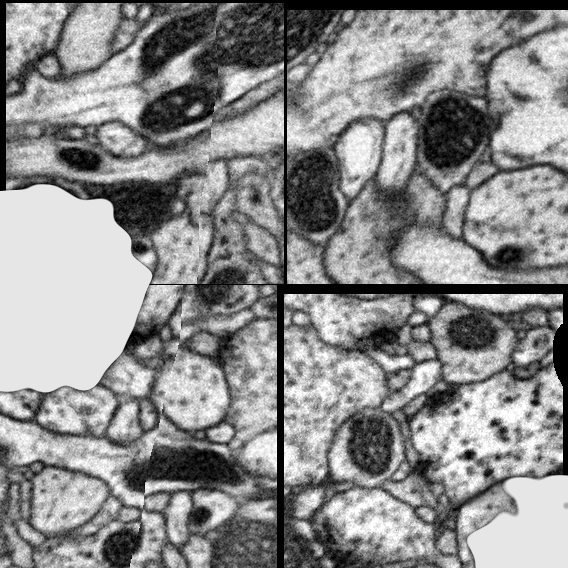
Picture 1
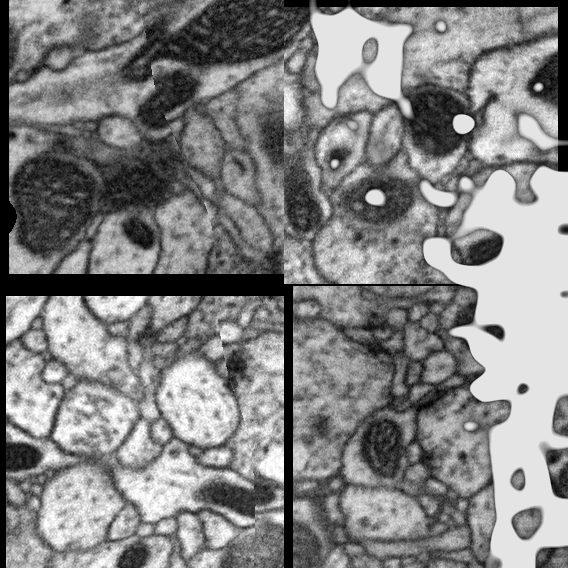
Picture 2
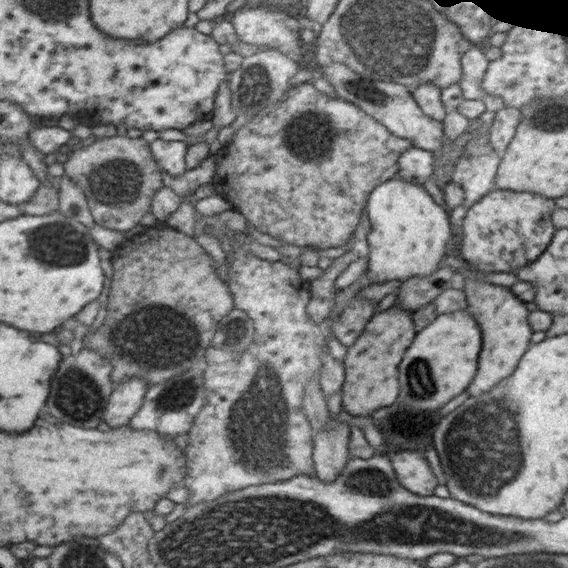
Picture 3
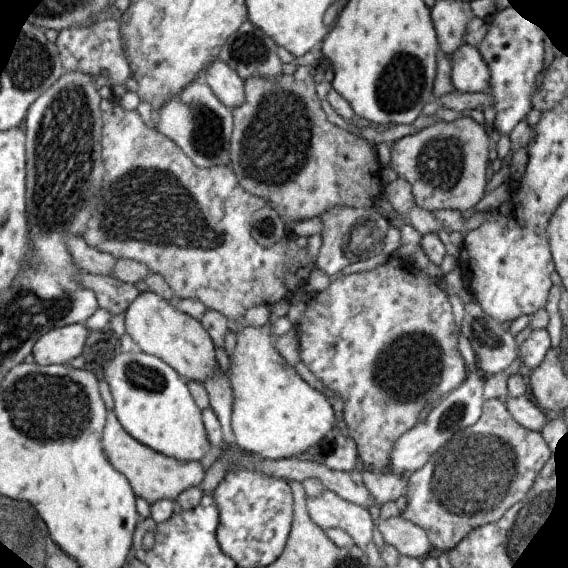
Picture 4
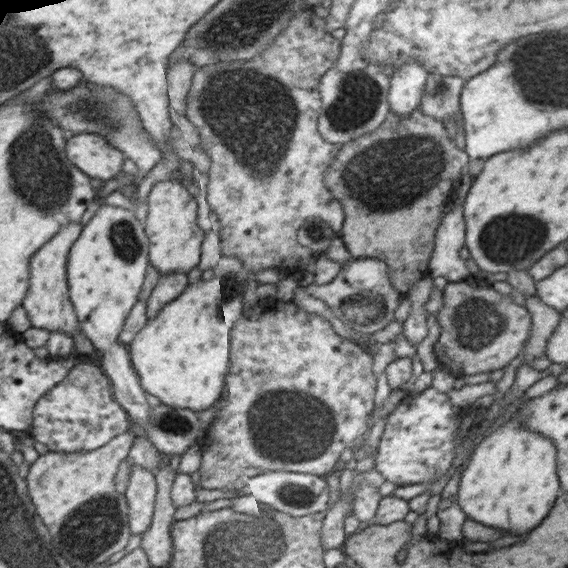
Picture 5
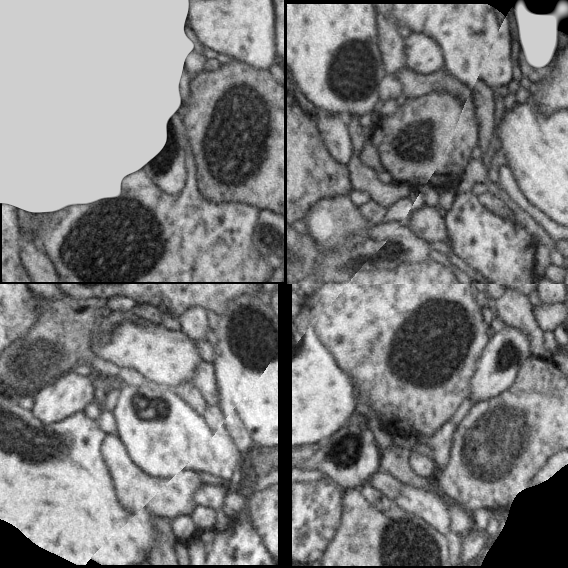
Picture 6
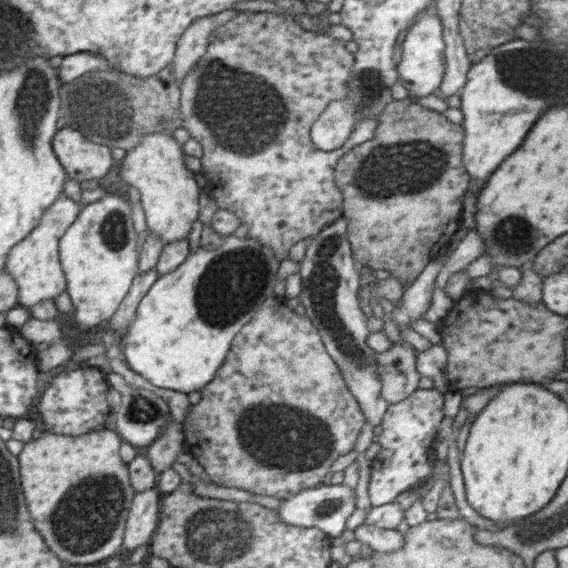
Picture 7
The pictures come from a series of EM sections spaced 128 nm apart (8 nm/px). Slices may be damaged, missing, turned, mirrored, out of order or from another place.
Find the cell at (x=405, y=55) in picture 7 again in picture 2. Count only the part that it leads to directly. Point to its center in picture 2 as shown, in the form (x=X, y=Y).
(x=387, y=134)

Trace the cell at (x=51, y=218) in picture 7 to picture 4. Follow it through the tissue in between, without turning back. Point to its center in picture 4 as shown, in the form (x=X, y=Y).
(x=155, y=476)

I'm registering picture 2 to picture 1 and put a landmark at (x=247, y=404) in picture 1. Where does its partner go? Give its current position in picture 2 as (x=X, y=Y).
(x=257, y=415)

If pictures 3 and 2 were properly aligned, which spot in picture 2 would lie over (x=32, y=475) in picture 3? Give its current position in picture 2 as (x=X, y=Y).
(x=455, y=26)

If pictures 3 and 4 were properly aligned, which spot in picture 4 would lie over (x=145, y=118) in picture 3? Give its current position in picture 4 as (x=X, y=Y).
(x=489, y=213)

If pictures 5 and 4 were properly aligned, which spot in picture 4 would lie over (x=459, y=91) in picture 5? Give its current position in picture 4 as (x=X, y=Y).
(x=250, y=30)

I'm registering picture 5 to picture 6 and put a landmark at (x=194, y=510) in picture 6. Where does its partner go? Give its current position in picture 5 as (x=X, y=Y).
(x=37, y=324)

